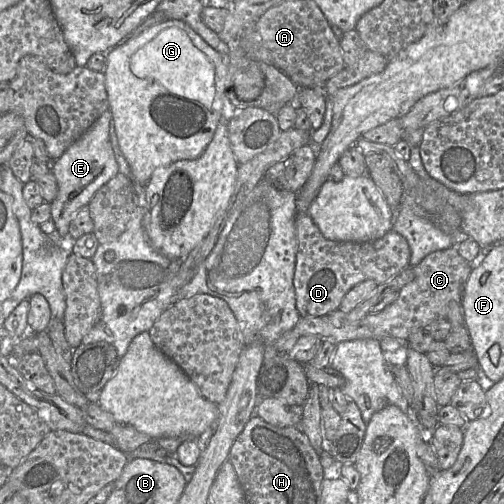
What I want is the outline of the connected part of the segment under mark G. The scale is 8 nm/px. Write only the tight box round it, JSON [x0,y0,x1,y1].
[105,19,235,185]

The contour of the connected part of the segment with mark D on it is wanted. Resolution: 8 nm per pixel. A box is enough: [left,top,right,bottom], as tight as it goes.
[294,212,410,317]

